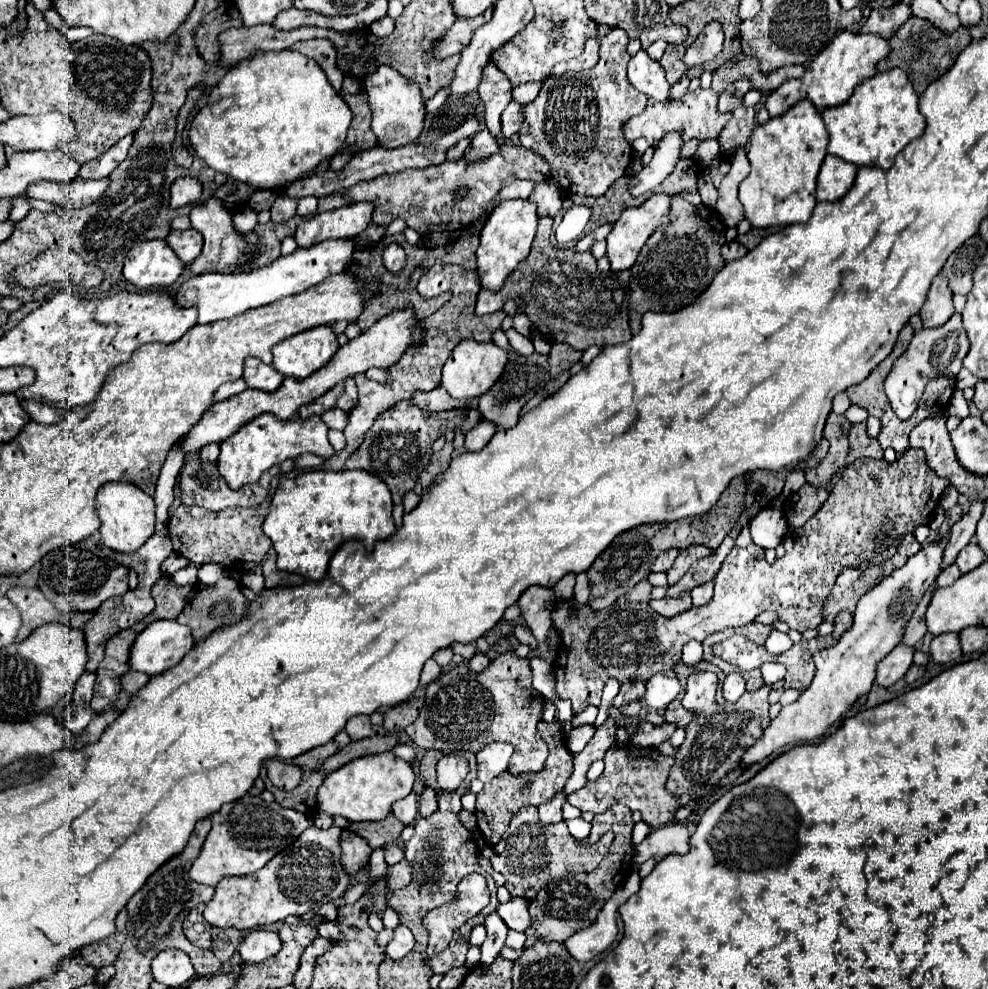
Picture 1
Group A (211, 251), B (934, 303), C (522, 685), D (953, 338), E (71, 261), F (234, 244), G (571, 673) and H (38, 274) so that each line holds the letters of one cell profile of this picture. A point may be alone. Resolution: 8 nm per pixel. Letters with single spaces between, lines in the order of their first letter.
A F
B
C
D
E H
G

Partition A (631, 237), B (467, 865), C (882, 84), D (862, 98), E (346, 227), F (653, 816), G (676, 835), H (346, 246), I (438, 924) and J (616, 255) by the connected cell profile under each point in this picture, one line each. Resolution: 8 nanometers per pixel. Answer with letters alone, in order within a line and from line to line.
A J
B
C D
E
F
G
H
I

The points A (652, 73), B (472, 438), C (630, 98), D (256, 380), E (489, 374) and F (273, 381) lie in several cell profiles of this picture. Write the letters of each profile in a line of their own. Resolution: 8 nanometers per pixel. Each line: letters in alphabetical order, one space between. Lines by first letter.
A
B
C
D F
E

